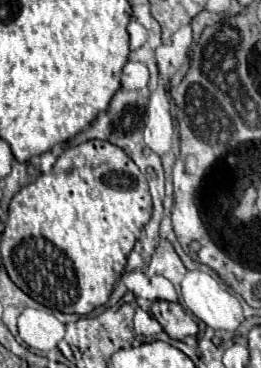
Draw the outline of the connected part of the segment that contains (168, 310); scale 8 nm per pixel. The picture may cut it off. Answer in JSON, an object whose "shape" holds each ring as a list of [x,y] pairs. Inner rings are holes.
{"shape":[[[158,300],[152,304],[152,314],[160,322],[160,326],[168,332],[174,340],[184,340],[188,336],[198,334],[198,324],[192,320],[192,316],[178,304],[178,302],[166,302]]]}

